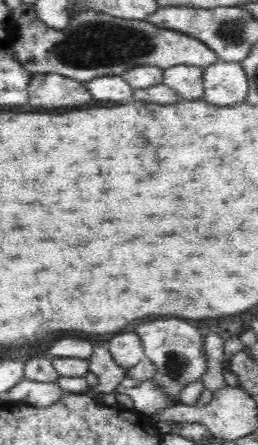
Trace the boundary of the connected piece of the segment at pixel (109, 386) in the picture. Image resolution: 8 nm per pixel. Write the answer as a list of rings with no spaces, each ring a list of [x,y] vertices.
[[[108,343],[94,346],[88,363],[92,374],[95,374],[95,377],[99,379],[99,386],[96,388],[99,392],[105,394],[116,392],[116,388],[126,377],[126,370],[115,362]]]

